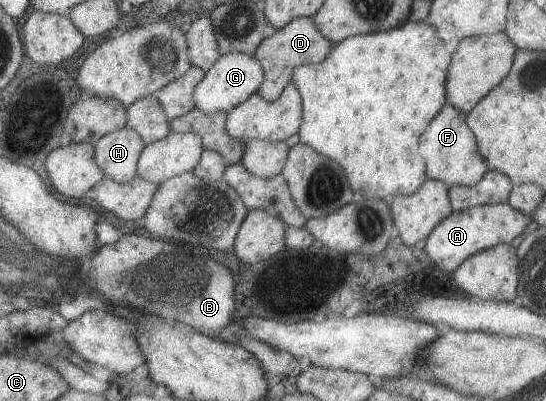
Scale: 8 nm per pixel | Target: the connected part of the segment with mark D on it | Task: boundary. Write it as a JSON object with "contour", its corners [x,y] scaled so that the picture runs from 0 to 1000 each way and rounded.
{"contour":[[[540,45],[524,70],[507,72],[502,90],[491,92],[476,110],[465,140],[476,150],[487,195],[473,234],[491,254],[509,249],[524,217],[535,204],[542,167],[593,155],[610,127],[612,110],[579,65],[577,45]]]}

